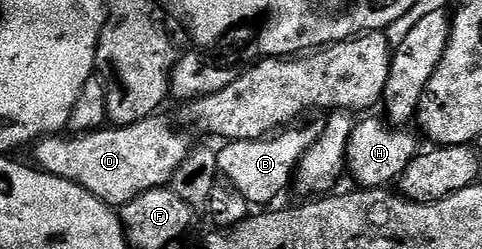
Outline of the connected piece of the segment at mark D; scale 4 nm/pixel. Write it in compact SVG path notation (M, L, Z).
M160 117L144 119L140 123L135 123L129 127L109 126L107 129L99 131L86 131L83 133L73 134L72 139L63 139L63 134L57 133L48 136L47 139L36 140L31 148L31 162L39 170L46 172L47 175L57 175L98 197L103 203L107 203L113 209L124 207L134 197L146 193L155 187L162 187L172 182L172 174L182 165L182 161L188 155L190 144L189 136L181 133L175 126L171 127L168 123L163 123Z

